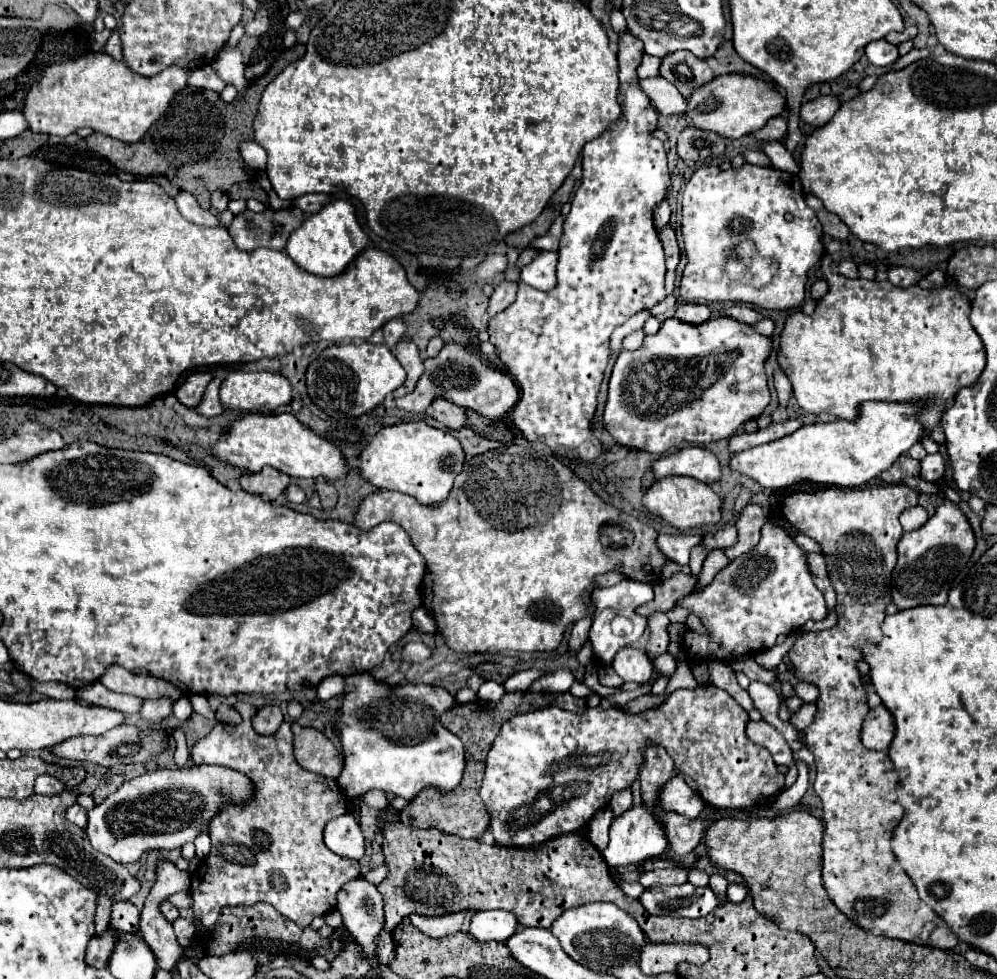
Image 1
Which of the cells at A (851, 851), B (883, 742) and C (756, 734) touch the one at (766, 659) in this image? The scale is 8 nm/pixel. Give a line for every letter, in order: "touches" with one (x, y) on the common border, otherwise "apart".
A: touches (792, 646)
B: apart
C: apart

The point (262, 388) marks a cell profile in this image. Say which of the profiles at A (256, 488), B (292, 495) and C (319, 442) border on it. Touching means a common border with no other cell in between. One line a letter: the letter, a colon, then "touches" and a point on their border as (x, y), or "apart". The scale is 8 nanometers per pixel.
A: apart
B: apart
C: touches (258, 414)

